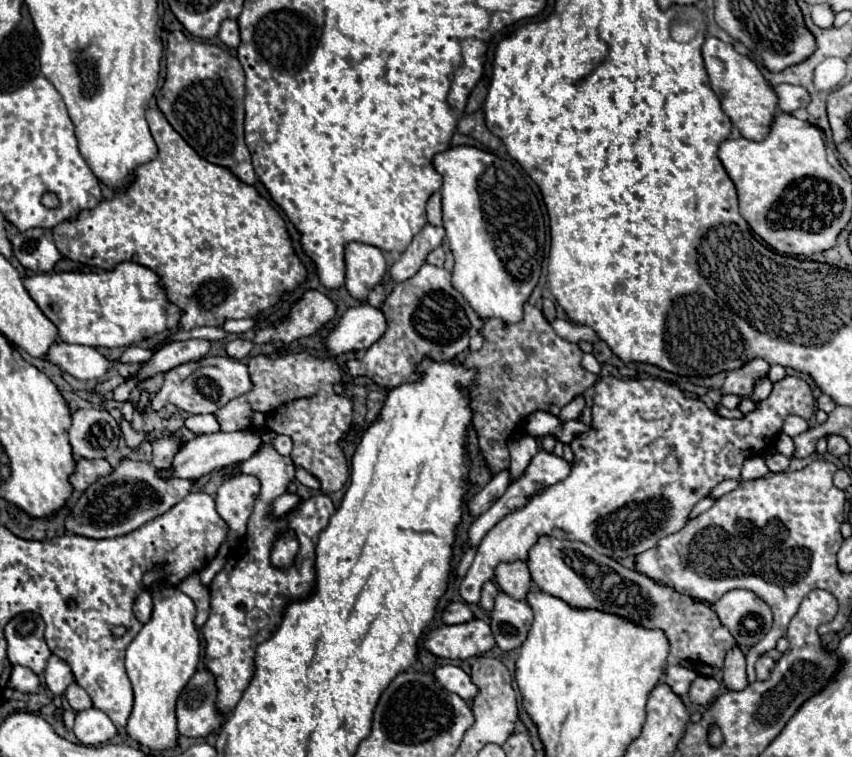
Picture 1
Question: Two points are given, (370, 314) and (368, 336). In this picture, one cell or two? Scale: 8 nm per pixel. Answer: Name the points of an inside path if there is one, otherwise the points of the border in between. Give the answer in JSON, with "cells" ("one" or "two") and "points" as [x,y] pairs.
{"cells":"one","points":[[359,328],[368,335]]}

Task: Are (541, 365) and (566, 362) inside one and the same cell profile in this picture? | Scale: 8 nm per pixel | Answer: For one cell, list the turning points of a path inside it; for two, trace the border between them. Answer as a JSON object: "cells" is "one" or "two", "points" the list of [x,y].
{"cells":"one","points":[[554,369]]}

